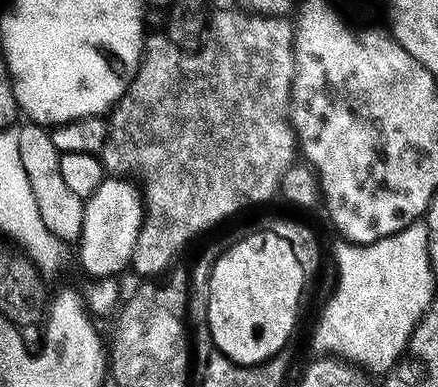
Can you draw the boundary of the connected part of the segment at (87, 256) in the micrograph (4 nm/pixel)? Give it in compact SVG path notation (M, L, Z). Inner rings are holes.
M122 176L107 177L96 188L96 192L91 198L85 199L82 211L84 220L82 221L82 234L76 243L78 249L78 262L94 278L104 278L107 276L121 275L121 270L131 265L130 257L134 251L134 245L138 239L138 229L142 227L142 212L144 203L139 190L133 181Z

